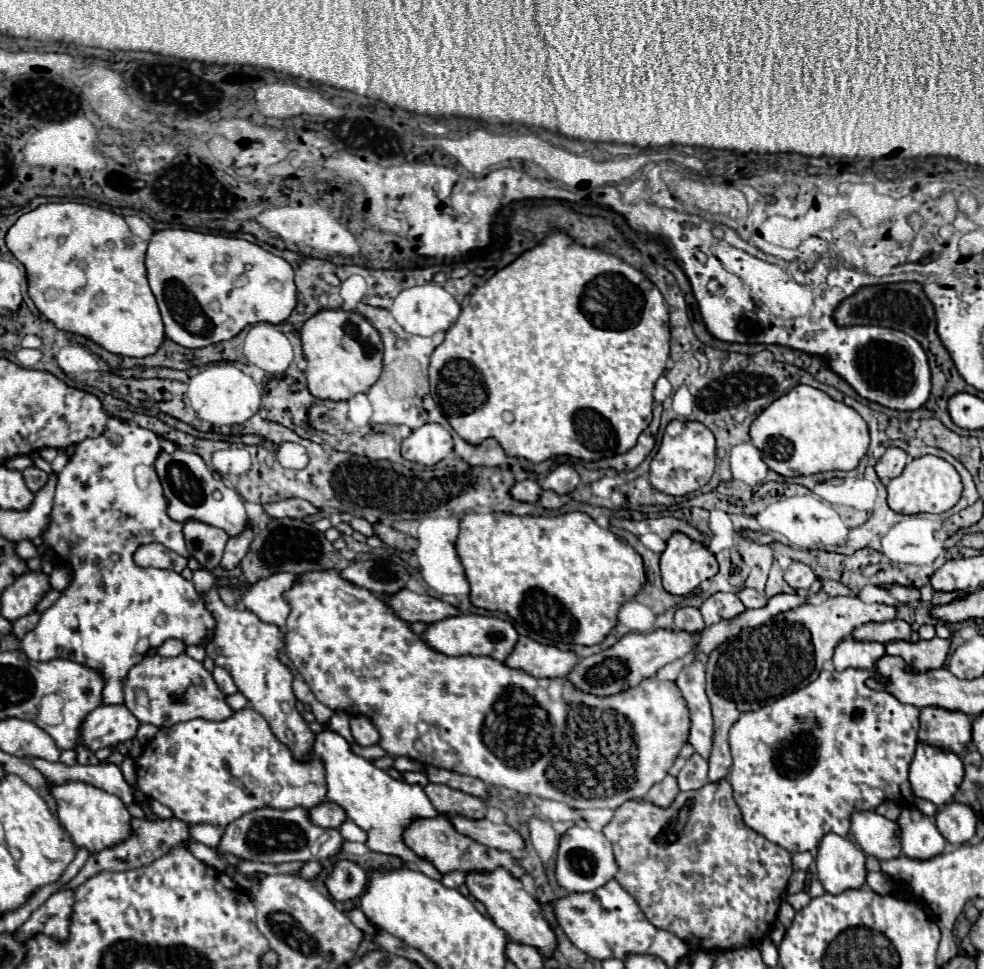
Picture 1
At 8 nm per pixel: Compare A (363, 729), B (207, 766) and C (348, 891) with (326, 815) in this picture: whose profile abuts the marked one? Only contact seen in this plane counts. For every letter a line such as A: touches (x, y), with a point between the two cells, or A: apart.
A: apart
B: touches (316, 803)
C: apart

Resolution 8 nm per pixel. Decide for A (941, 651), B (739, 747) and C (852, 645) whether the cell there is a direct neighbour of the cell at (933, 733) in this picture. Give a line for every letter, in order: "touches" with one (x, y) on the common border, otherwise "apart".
A: apart
B: touches (918, 724)
C: apart

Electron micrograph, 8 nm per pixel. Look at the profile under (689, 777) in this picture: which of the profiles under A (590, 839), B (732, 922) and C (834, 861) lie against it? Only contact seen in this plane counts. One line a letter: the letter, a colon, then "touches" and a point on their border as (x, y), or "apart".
A: apart
B: touches (694, 789)
C: apart

